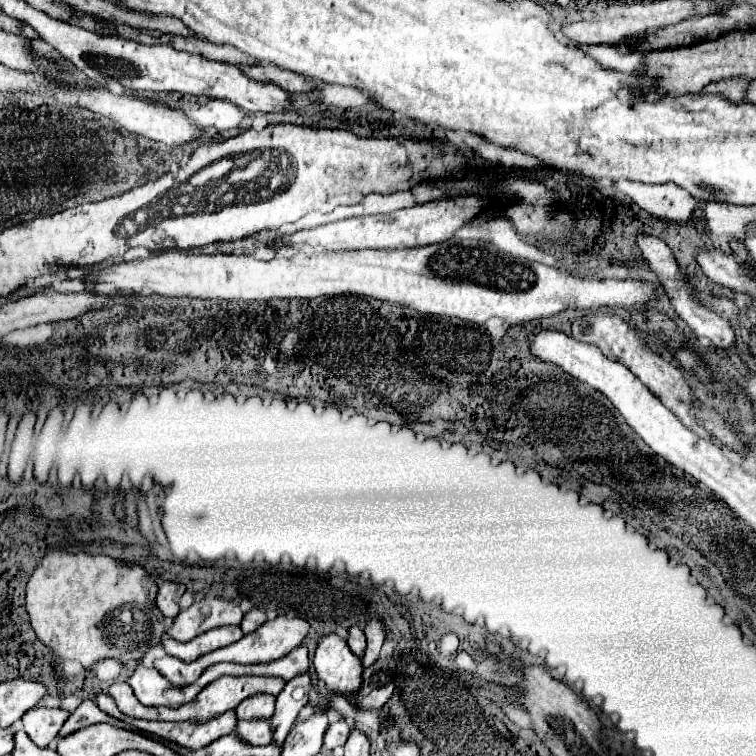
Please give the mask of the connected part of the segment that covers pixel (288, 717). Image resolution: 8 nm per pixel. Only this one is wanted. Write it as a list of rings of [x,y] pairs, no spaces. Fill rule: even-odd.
[[[304,673],[300,677],[294,677],[292,681],[288,681],[284,691],[276,697],[276,711],[270,719],[270,727],[272,727],[272,735],[274,735],[272,743],[282,745],[298,711],[308,703],[310,689],[312,689],[310,675]]]

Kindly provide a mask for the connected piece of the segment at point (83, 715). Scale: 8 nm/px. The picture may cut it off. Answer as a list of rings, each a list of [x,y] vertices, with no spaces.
[[[82,701],[82,705],[70,715],[70,719],[64,723],[64,727],[60,729],[60,737],[64,737],[64,735],[70,735],[70,733],[74,733],[74,731],[78,731],[78,729],[82,729],[82,727],[88,727],[88,725],[92,725],[92,723],[110,723],[110,717],[104,713],[104,711],[100,711],[100,707],[94,703],[94,701]]]

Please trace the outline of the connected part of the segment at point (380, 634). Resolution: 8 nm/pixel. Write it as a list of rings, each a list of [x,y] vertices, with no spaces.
[[[370,619],[366,621],[366,627],[364,627],[364,633],[366,633],[366,639],[368,639],[368,645],[366,645],[366,651],[362,655],[362,665],[364,667],[370,667],[376,663],[378,659],[378,653],[380,653],[380,647],[384,643],[384,627],[380,621],[376,619]]]

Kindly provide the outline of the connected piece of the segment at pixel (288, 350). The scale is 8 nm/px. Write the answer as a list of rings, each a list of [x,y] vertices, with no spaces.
[[[292,329],[292,331],[288,331],[288,333],[284,335],[282,345],[280,345],[280,351],[282,351],[286,357],[290,357],[290,355],[294,353],[294,349],[296,349],[296,343],[298,343],[298,331]]]

